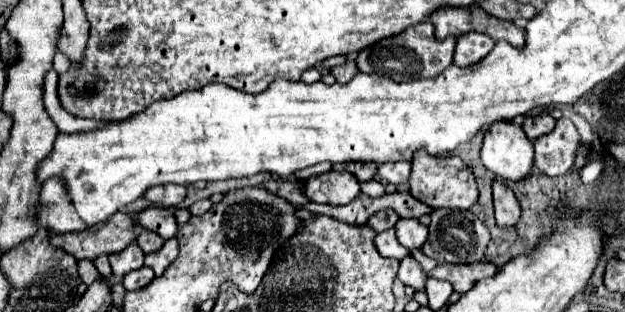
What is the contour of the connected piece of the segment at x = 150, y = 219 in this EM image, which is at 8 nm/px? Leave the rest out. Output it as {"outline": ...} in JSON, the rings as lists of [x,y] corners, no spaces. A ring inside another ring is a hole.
{"outline":[[[148,207],[146,211],[134,215],[134,221],[154,233],[158,233],[164,239],[176,237],[178,233],[178,223],[174,219],[174,213],[168,209],[156,209],[156,207]]]}

